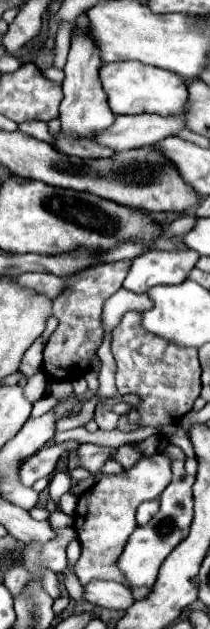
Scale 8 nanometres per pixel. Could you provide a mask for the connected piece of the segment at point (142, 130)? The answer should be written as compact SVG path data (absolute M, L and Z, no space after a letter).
M117 115L115 123L97 133L93 141L113 151L137 149L143 145L153 145L169 135L175 135L183 129L185 121L179 117L161 117L161 115Z

